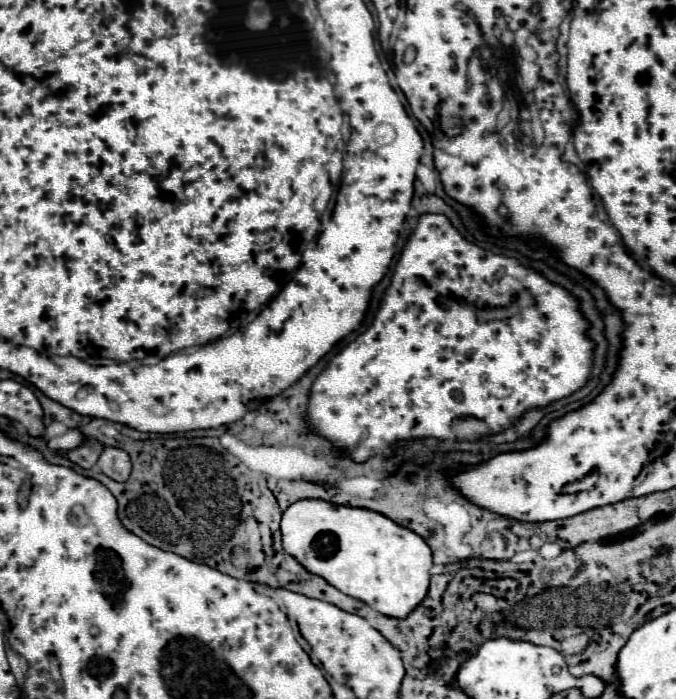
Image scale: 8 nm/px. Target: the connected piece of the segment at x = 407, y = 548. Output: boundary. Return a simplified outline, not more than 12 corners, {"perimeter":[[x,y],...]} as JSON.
{"perimeter":[[302,499],[284,549],[386,617],[428,593],[428,543],[376,511]]}

